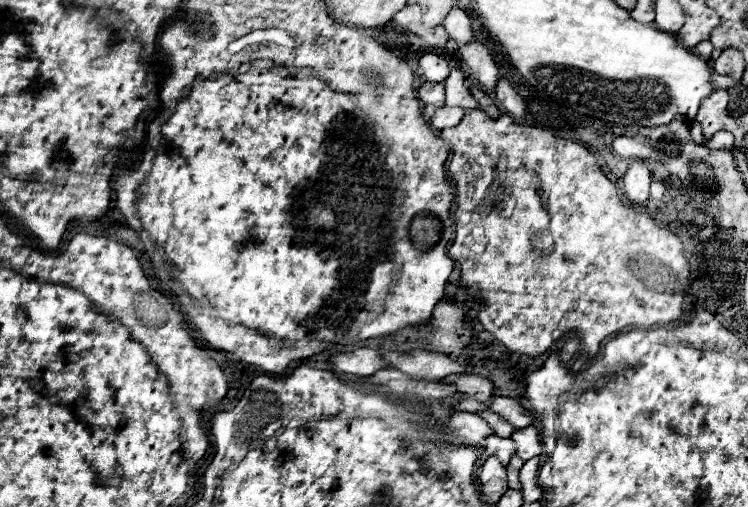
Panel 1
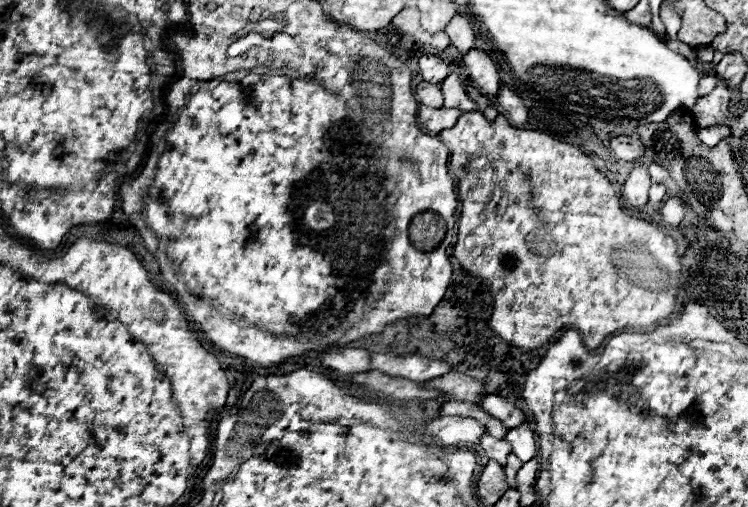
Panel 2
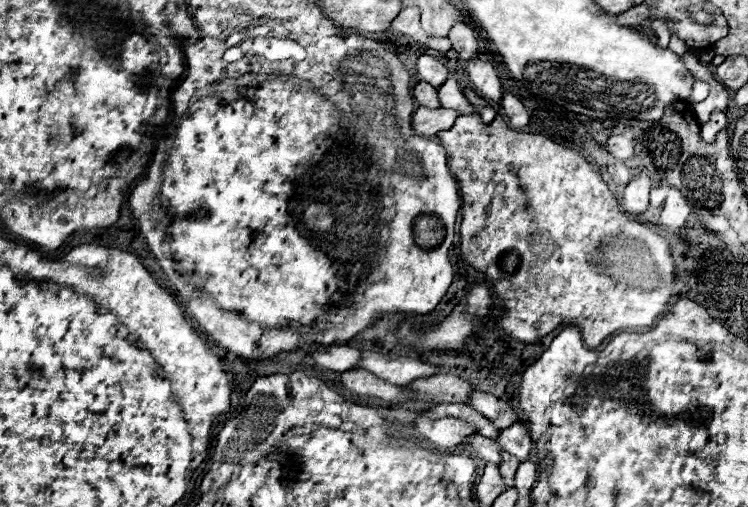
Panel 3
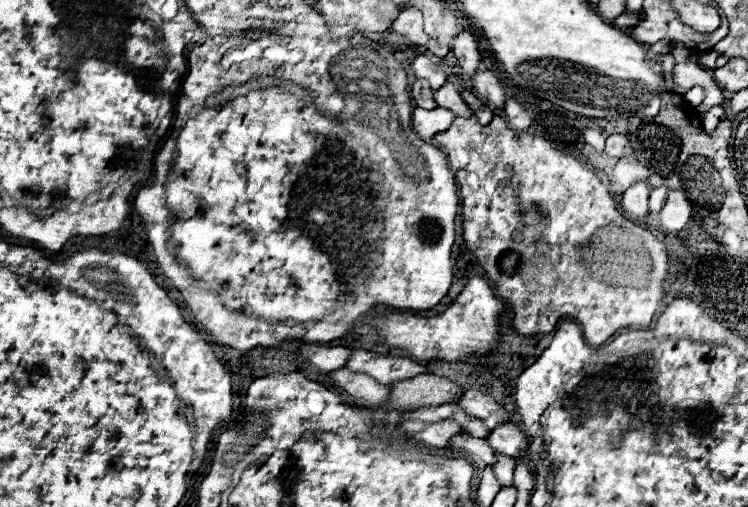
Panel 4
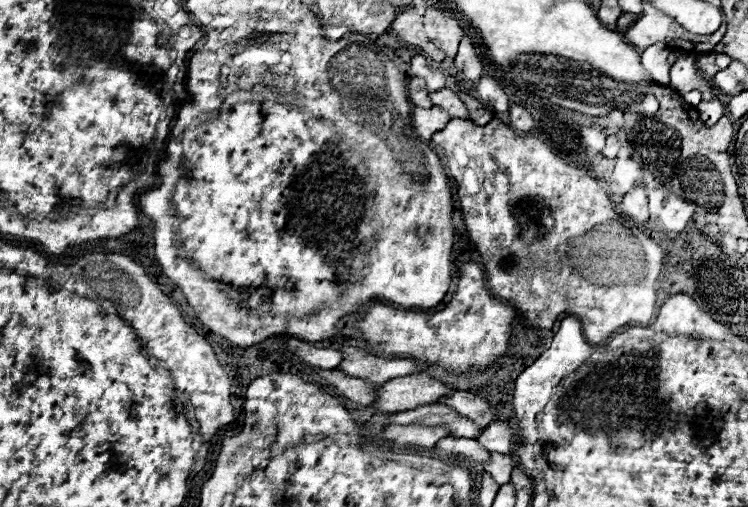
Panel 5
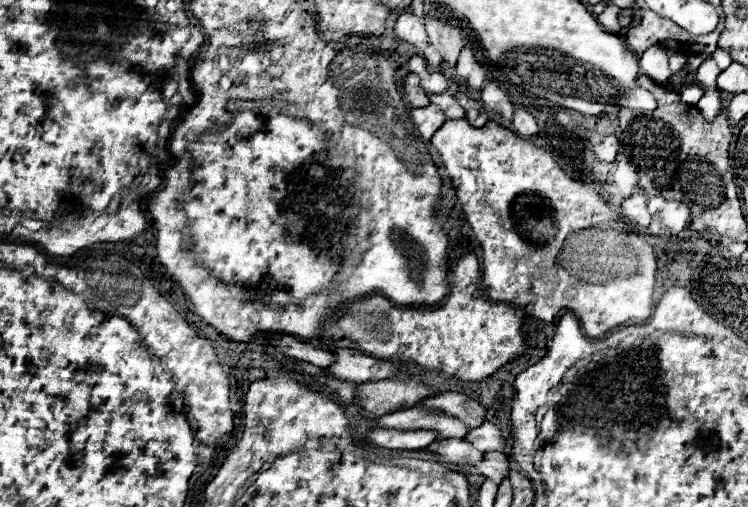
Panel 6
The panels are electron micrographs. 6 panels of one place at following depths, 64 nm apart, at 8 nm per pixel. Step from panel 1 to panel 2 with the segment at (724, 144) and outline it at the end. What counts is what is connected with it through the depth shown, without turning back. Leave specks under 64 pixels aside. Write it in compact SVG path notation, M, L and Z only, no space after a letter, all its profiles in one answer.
M718 124L718 126L712 126L712 128L700 128L698 136L706 146L716 146L720 140L728 140L730 128L724 126L724 124Z

